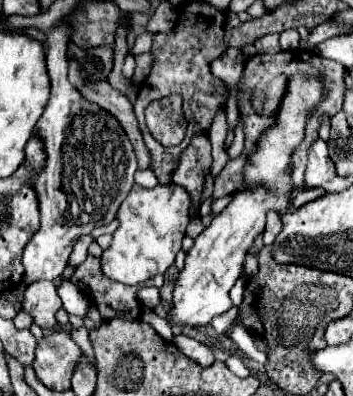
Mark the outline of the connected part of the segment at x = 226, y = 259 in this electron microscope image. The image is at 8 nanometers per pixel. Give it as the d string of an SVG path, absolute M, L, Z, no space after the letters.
M291 77L287 85L287 95L281 101L277 125L269 127L263 133L257 151L249 157L249 163L245 167L245 181L249 183L249 189L233 195L229 207L217 217L213 217L211 225L199 237L195 237L195 245L187 253L185 267L181 269L173 287L173 305L167 311L167 321L171 325L203 327L211 323L215 315L221 315L233 307L229 291L241 275L247 249L253 245L255 237L265 229L267 211L275 209L281 215L287 211L287 203L293 193L289 173L291 153L303 141L305 121L323 95L325 93L321 77Z

